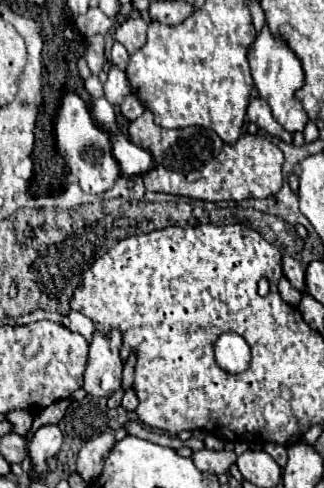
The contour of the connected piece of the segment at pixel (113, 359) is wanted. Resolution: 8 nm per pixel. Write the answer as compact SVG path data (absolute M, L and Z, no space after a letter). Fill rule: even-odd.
M112 328L108 334L94 332L90 342L88 366L84 370L84 390L92 396L110 396L122 384L122 332Z

